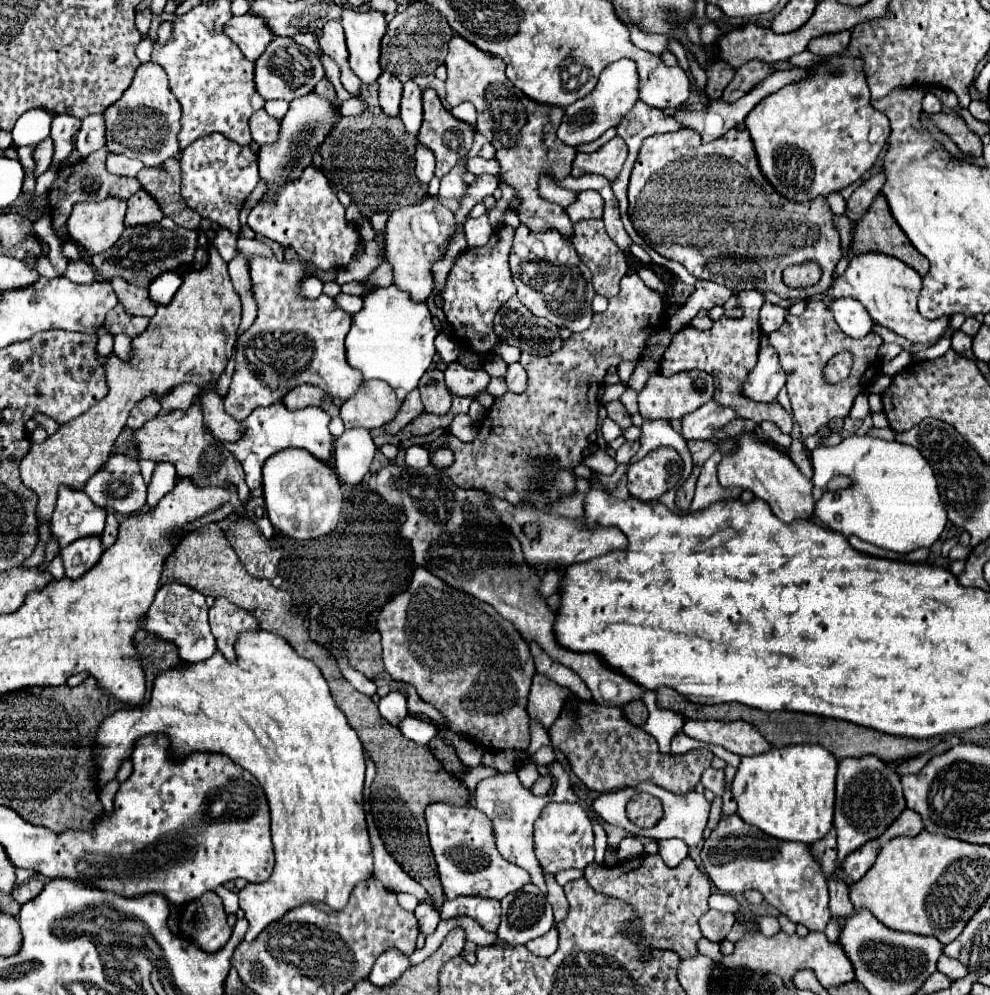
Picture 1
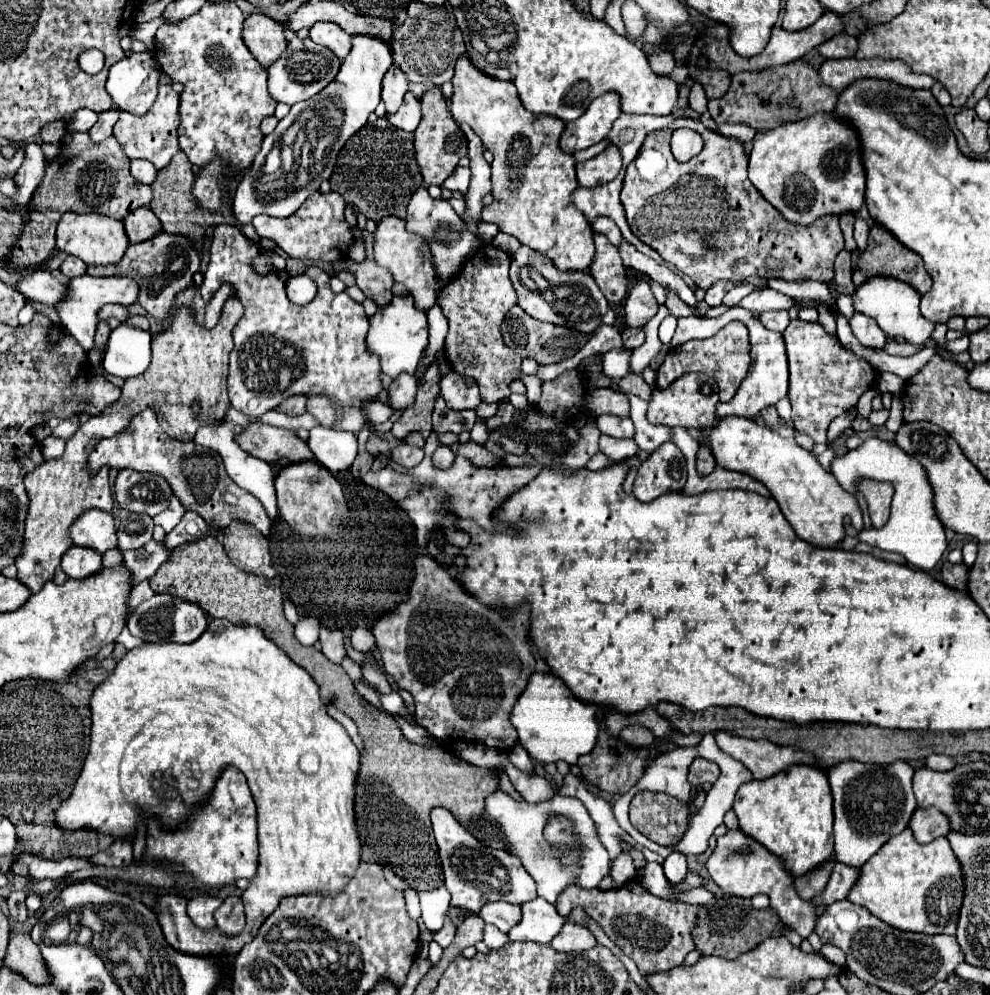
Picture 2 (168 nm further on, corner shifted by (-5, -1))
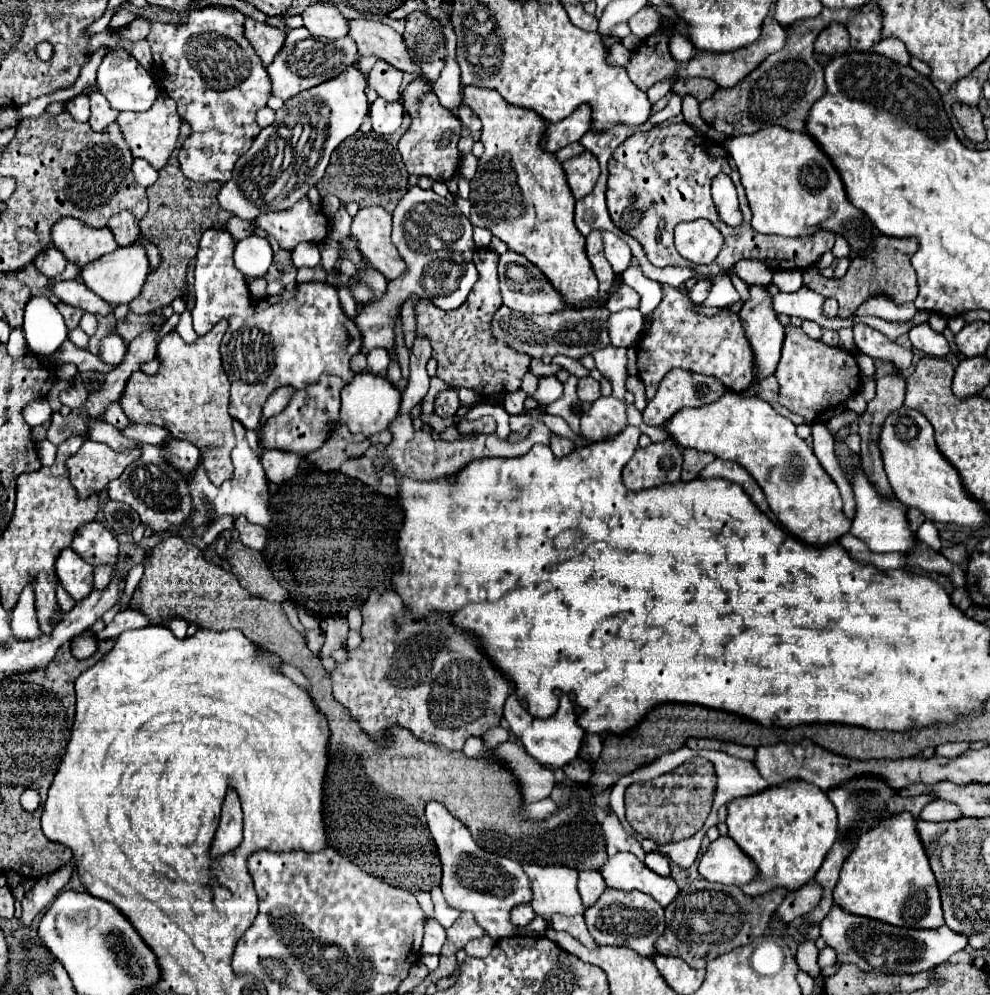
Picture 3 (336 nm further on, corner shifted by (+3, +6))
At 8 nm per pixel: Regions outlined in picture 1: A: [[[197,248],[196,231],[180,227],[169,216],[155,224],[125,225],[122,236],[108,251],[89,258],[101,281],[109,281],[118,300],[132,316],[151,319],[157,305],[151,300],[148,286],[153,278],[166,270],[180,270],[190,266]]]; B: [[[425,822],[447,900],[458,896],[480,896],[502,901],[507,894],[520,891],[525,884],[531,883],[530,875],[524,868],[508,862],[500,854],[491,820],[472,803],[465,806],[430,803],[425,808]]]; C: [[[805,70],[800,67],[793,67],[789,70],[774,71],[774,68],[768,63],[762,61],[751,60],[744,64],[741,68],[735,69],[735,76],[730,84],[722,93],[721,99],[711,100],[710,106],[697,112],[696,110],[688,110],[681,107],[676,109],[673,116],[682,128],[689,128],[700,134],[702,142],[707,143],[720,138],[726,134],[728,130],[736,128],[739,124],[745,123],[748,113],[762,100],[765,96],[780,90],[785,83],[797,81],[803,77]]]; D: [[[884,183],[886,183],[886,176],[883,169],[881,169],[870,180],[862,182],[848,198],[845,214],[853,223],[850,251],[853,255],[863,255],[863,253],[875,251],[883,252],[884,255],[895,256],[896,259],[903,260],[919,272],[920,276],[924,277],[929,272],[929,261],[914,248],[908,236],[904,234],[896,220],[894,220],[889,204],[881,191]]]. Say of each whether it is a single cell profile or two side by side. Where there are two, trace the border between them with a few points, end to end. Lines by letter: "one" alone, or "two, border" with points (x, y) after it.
A: two, border (109, 281), (115, 276), (119, 276), (129, 283), (146, 288)
B: one
C: two, border (773, 71), (735, 102), (726, 102), (721, 99)
D: two, border (881, 191), (871, 200), (865, 211), (854, 223)

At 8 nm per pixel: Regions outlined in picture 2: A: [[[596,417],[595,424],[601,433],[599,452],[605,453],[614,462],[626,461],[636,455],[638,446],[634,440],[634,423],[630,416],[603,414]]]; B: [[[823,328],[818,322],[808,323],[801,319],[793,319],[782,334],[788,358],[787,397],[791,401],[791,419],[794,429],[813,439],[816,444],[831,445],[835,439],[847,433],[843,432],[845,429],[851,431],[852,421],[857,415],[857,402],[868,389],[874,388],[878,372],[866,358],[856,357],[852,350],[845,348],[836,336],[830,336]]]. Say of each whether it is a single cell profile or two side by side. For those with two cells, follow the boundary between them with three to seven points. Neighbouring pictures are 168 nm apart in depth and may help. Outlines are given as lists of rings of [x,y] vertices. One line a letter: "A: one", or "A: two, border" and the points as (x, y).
A: two, border (601, 434), (617, 438), (633, 438)
B: two, border (855, 409), (852, 408), (842, 412), (828, 425), (826, 429), (827, 443)

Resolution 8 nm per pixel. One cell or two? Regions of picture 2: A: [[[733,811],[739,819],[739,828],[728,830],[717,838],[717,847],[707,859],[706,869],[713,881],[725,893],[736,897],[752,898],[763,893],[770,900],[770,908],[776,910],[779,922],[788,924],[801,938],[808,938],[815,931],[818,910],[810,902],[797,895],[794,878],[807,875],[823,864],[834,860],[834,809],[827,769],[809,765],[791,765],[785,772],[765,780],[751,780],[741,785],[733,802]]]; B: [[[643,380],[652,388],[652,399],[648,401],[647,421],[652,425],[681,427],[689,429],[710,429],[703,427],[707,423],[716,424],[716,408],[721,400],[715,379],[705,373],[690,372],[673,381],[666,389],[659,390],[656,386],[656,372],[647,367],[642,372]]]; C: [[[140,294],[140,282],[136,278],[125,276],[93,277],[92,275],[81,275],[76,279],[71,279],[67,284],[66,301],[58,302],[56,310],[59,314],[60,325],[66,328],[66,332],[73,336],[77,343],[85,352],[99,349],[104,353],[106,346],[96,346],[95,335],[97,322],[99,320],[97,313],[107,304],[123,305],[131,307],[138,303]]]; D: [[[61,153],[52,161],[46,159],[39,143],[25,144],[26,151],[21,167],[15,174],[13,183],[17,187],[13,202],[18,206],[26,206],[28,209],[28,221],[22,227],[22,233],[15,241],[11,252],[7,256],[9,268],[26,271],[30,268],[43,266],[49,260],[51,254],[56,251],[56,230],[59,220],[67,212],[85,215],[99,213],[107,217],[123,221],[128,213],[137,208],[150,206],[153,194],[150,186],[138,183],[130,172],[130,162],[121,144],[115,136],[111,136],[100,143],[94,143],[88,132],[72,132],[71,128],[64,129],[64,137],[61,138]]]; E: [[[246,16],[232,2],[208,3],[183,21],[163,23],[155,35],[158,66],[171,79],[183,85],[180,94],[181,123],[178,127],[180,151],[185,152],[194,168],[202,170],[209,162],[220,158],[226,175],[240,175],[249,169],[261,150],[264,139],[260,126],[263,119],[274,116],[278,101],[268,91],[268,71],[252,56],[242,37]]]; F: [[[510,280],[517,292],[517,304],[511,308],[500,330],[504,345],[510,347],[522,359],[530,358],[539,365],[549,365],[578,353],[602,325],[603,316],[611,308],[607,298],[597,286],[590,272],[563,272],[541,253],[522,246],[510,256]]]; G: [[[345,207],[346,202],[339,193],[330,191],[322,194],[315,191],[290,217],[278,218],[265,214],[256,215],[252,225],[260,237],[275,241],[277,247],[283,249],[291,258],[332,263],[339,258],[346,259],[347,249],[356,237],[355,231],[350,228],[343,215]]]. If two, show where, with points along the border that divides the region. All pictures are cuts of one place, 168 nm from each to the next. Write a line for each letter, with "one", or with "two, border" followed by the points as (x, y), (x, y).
A: two, border (738, 829), (754, 838), (774, 854), (783, 864), (783, 867), (794, 877)
B: one
C: one
D: two, border (48, 161), (45, 166), (44, 175), (34, 188), (31, 200), (27, 206)
E: one
F: two, border (516, 305), (541, 321), (594, 333)
G: one

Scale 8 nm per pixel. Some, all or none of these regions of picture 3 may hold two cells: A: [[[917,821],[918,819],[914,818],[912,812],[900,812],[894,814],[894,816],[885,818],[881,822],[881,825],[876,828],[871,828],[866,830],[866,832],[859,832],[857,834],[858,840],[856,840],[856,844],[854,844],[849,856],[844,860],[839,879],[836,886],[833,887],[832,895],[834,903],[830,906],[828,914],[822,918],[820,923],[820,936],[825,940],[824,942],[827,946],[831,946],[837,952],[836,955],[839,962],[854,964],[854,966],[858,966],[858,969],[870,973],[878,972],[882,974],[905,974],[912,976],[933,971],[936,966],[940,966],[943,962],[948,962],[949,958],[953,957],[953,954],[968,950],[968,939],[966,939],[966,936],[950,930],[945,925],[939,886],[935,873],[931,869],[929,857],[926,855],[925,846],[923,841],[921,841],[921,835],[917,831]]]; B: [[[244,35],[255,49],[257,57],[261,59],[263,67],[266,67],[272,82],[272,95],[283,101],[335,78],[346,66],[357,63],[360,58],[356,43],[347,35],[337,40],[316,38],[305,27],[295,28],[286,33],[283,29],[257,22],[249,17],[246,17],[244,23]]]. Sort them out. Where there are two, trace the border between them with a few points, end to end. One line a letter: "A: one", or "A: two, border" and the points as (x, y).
A: two, border (834, 903), (850, 912), (893, 925), (920, 928), (944, 925)
B: two, border (286, 33), (282, 45), (277, 50), (274, 58), (265, 66)

